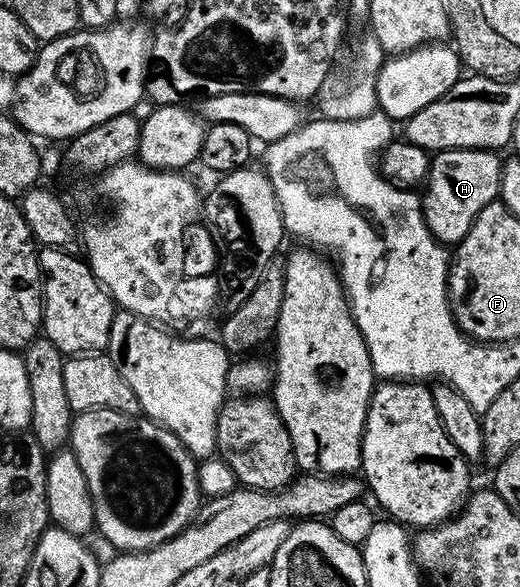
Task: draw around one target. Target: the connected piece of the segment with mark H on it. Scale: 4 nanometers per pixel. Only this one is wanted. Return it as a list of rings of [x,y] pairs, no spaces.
[[[454,147],[435,152],[428,164],[428,178],[422,187],[424,220],[430,233],[445,245],[455,245],[470,233],[470,225],[486,209],[497,202],[500,194],[501,156],[495,150],[479,151],[473,147]]]

